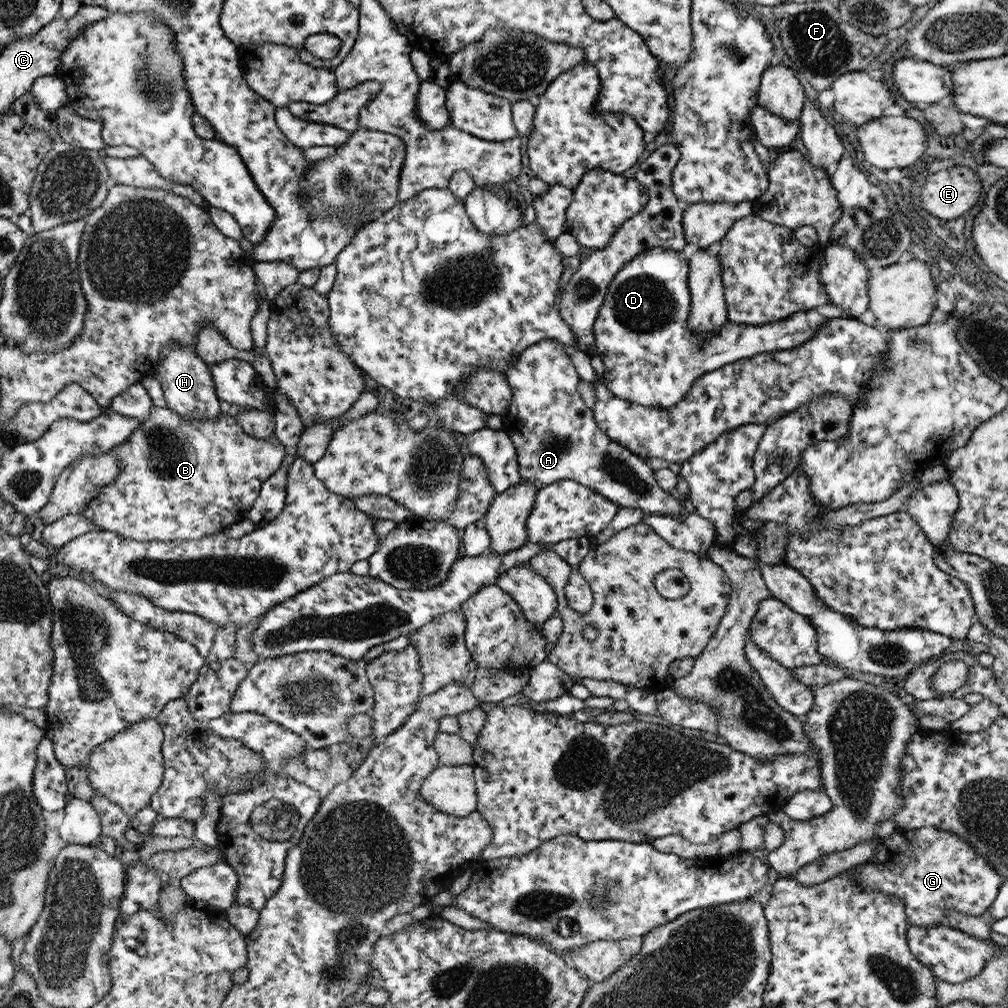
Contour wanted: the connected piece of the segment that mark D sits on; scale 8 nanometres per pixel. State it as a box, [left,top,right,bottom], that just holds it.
[590,249,829,409]

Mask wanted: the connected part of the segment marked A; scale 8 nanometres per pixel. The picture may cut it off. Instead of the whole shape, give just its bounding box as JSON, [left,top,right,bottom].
[501,339,693,517]

